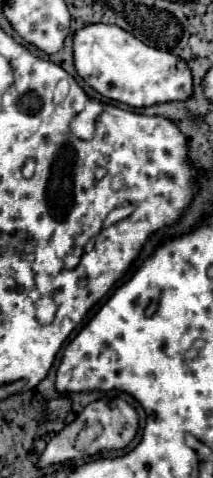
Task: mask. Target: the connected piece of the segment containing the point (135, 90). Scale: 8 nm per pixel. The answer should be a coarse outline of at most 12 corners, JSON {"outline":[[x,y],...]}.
{"outline":[[117,25],[73,33],[77,73],[107,99],[191,95],[183,59]]}

